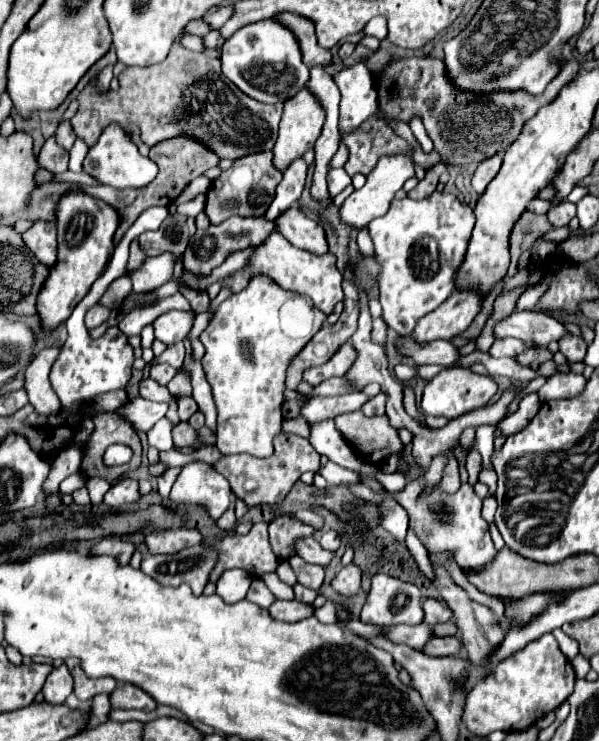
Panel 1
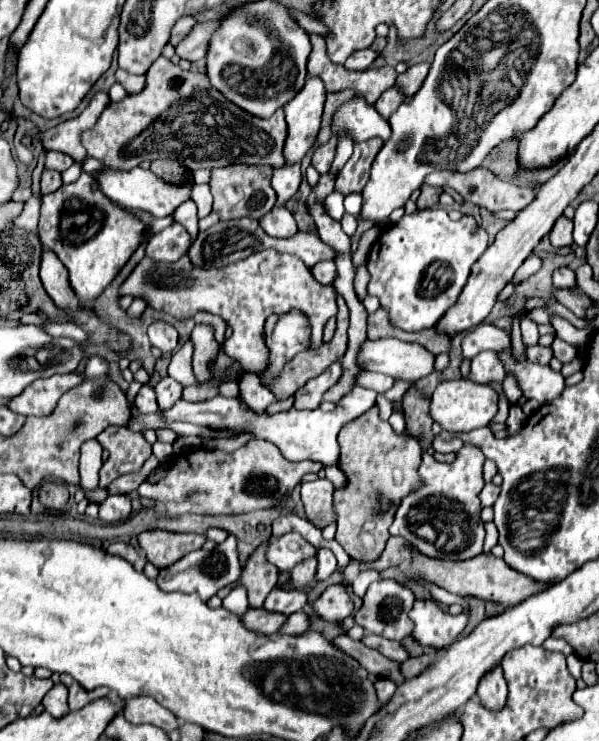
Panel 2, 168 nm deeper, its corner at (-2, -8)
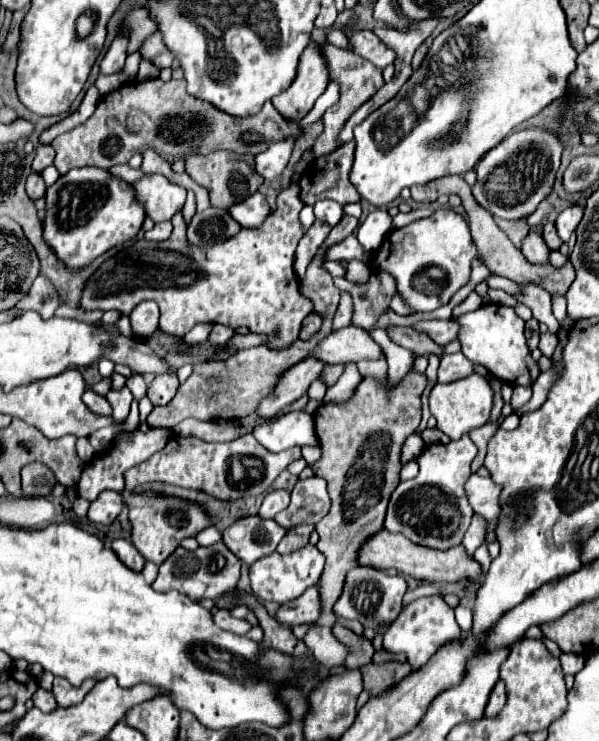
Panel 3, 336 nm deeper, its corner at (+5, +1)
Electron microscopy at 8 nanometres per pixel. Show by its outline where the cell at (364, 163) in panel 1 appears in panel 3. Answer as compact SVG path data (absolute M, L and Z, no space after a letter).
M352 141L344 143L332 155L314 159L300 175L300 201L314 205L320 199L332 199L340 205L358 203L360 195L348 181L352 167Z

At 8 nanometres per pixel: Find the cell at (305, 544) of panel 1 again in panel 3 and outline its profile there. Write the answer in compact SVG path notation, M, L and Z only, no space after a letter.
M258 515L240 517L222 531L222 543L246 565L276 551L276 545L284 537L284 531L272 519Z

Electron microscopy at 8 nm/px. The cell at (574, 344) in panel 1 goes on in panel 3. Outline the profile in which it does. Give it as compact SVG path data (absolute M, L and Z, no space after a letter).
M544 333L544 335L540 335L540 347L538 349L542 351L542 355L552 357L552 353L556 349L556 343L558 343L558 337L554 333Z

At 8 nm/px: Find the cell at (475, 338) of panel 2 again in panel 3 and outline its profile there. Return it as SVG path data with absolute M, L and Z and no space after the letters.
M432 319L432 321L418 321L412 325L412 329L426 333L430 339L434 339L438 345L446 345L450 341L454 341L458 337L458 327L454 321L440 321L440 319Z

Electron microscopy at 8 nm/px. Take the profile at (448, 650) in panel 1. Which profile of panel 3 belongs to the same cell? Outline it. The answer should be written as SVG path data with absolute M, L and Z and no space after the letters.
M368 663L360 671L364 677L364 689L370 693L370 697L384 693L388 687L398 685L406 675L410 675L408 663Z

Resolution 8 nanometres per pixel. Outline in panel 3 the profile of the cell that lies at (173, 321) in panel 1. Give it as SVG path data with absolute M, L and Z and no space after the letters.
M142 301L128 317L132 331L138 335L152 335L158 329L158 305L154 301Z

